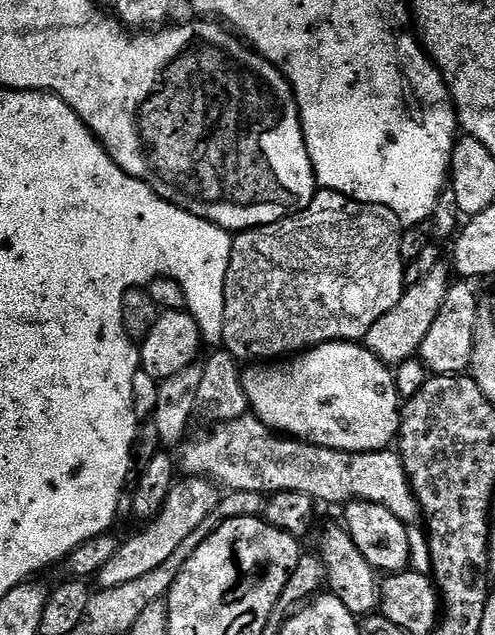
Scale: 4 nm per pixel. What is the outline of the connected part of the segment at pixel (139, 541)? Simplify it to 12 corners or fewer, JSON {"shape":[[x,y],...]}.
{"shape":[[208,478],[174,481],[161,513],[124,539],[95,575],[103,590],[159,568],[222,491]]}

